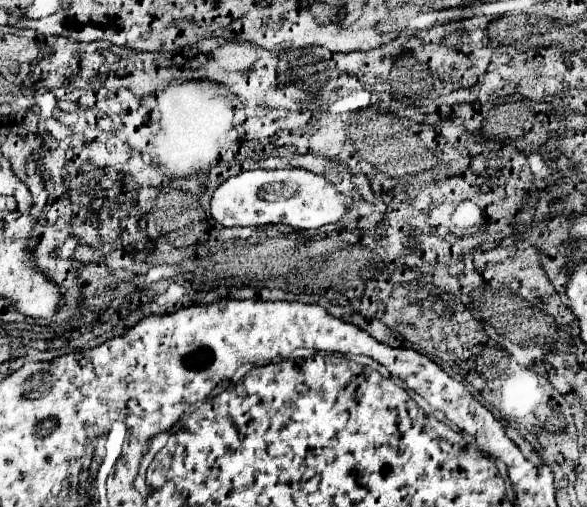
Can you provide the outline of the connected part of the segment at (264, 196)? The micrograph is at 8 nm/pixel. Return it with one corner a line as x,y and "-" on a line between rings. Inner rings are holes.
254,169
226,179
212,195
212,217
226,227
256,227
284,223
296,229
318,229
326,223
338,223
350,213
346,195
334,183
318,173
294,169

